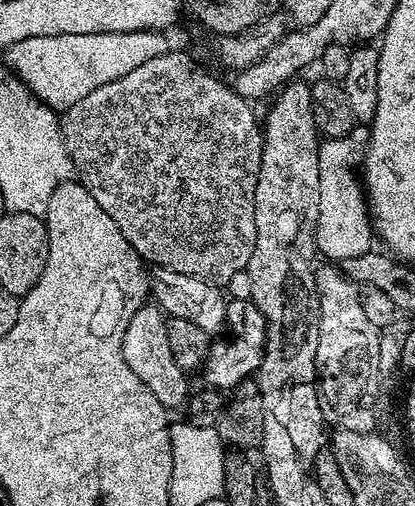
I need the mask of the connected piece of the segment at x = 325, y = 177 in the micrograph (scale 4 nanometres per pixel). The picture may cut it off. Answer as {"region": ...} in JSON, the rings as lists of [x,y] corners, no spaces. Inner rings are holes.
{"region":[[[331,137],[320,140],[320,181],[321,181],[321,205],[320,219],[321,239],[329,252],[337,255],[336,258],[352,257],[353,255],[363,255],[372,252],[371,237],[373,241],[373,222],[369,216],[369,207],[365,202],[365,193],[361,188],[360,182],[357,180],[357,173],[351,170],[351,164],[356,164],[357,153],[355,157],[355,149],[343,137]]]}

